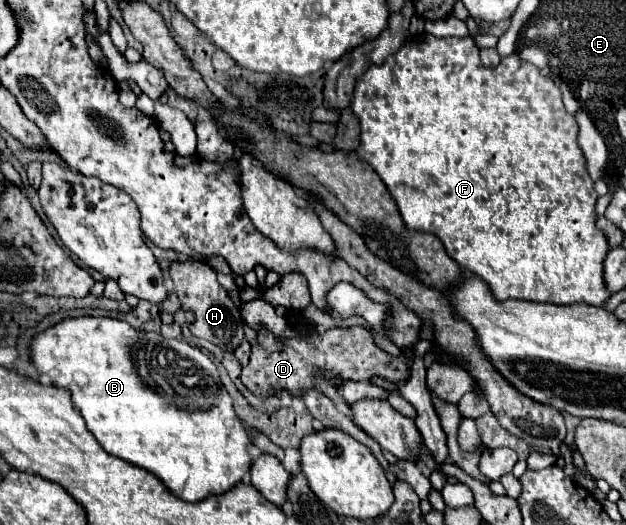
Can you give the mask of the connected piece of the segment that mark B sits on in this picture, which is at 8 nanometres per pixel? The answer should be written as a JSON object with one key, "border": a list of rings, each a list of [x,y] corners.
{"border":[[[82,316],[82,318],[62,320],[54,328],[48,328],[46,332],[38,334],[32,340],[32,358],[34,358],[34,366],[36,366],[36,370],[40,374],[48,374],[48,372],[54,370],[56,372],[54,384],[56,386],[62,386],[62,388],[68,388],[72,392],[74,406],[78,408],[78,412],[86,420],[88,430],[94,434],[94,438],[98,440],[98,444],[104,450],[108,450],[110,454],[114,454],[114,456],[118,456],[118,458],[122,458],[122,460],[126,460],[126,462],[130,462],[134,466],[140,466],[140,468],[152,472],[158,478],[162,478],[162,484],[166,484],[166,488],[174,496],[178,496],[178,498],[182,498],[186,502],[200,502],[200,500],[208,498],[210,494],[222,494],[222,492],[234,488],[236,484],[240,484],[244,480],[246,472],[250,470],[250,466],[252,466],[252,458],[248,454],[248,446],[252,444],[250,434],[248,434],[246,426],[240,422],[240,418],[236,416],[236,412],[232,408],[232,398],[226,392],[224,384],[220,382],[218,370],[212,364],[212,360],[204,352],[200,352],[198,348],[190,346],[188,342],[184,342],[180,338],[166,340],[162,334],[156,334],[156,332],[134,330],[130,324],[126,324],[122,320],[114,320],[114,318],[90,318],[90,316]]]}

